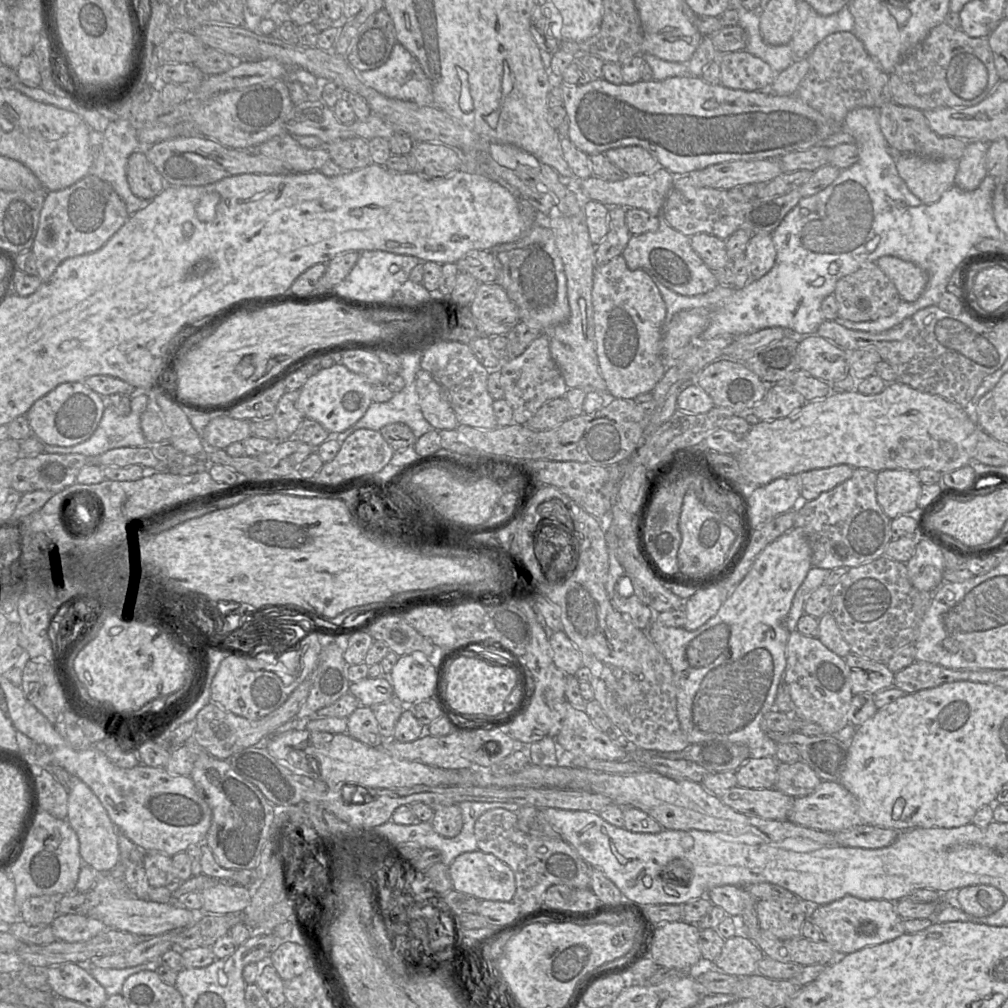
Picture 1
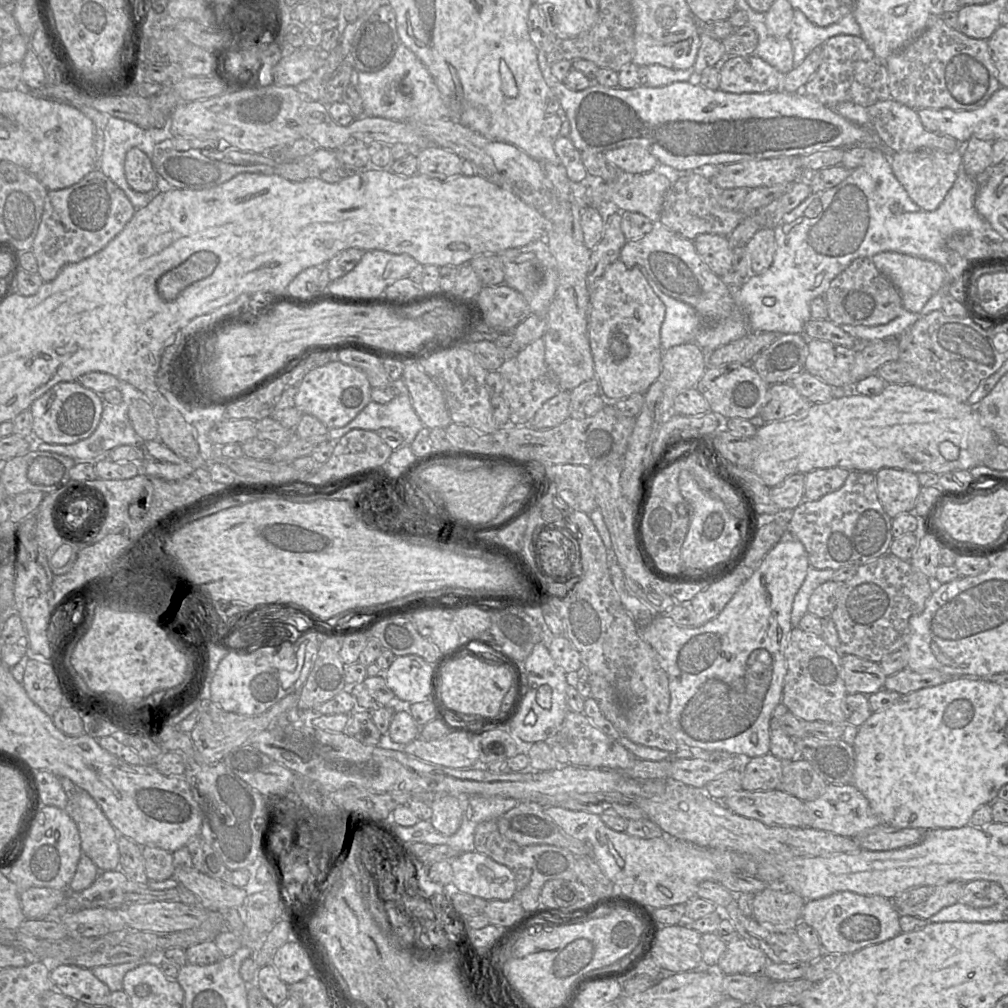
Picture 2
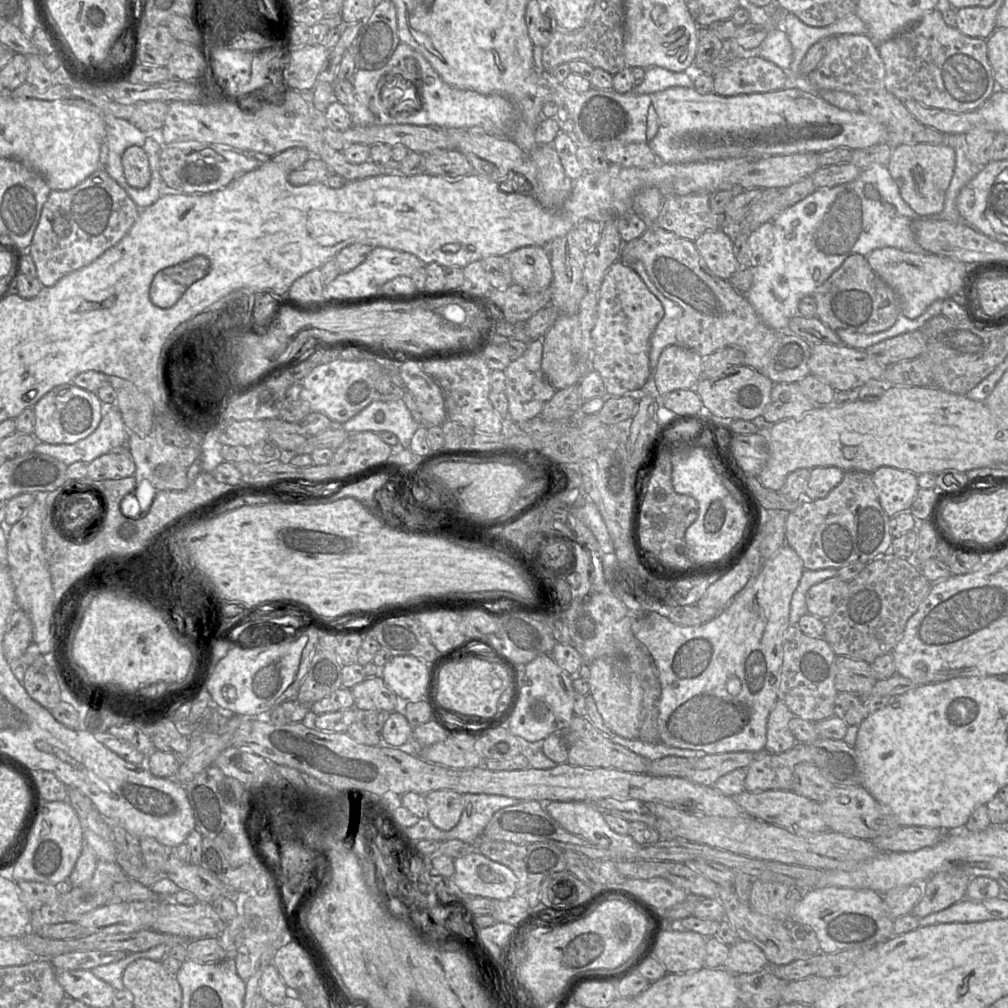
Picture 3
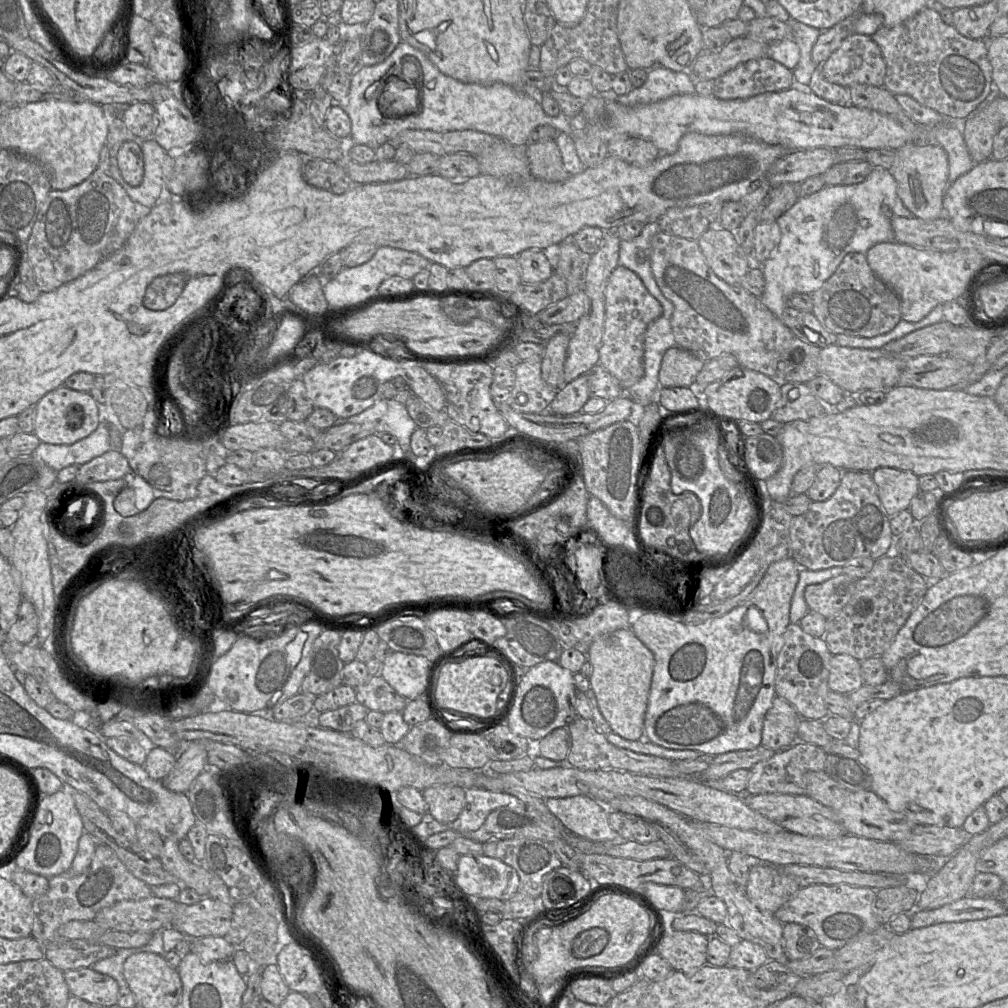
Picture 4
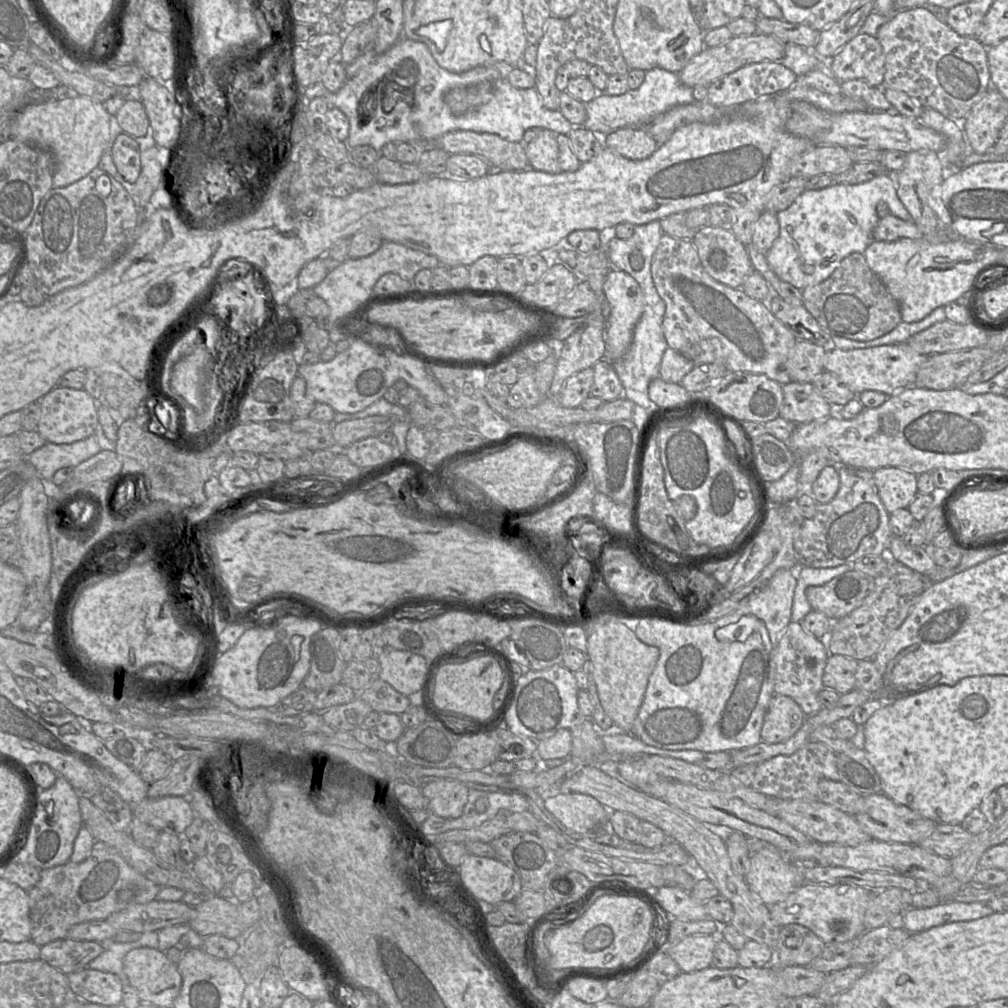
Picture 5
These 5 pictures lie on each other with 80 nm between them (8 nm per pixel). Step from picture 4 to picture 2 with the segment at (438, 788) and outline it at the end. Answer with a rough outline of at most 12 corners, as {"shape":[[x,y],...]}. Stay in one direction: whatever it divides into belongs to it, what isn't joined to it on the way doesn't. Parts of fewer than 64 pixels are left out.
{"shape":[[437,794],[431,803],[432,826],[444,835],[462,823],[459,798]]}

